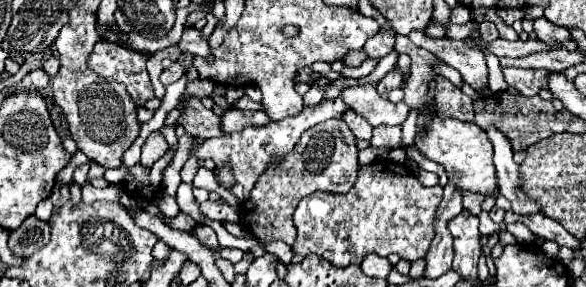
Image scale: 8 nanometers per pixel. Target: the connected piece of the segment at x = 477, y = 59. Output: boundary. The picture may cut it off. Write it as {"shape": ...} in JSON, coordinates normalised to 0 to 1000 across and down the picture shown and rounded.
{"shape":[[[705,108],[698,115],[698,136],[746,192],[756,220],[770,226],[780,240],[790,268],[794,289],[800,289],[811,317],[821,317],[834,289],[834,254],[831,254],[831,220],[828,192],[817,171],[800,171],[800,157],[787,157],[787,143],[770,143],[770,136],[732,136],[725,129],[722,108]]]}

